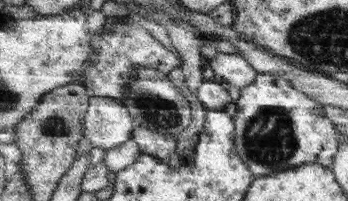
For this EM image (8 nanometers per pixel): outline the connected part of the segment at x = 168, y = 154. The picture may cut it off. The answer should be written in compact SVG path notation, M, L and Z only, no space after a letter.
M137 124L134 128L134 139L140 144L145 154L161 157L172 168L181 168L183 160L177 154L177 142L174 136L159 134L158 131Z

